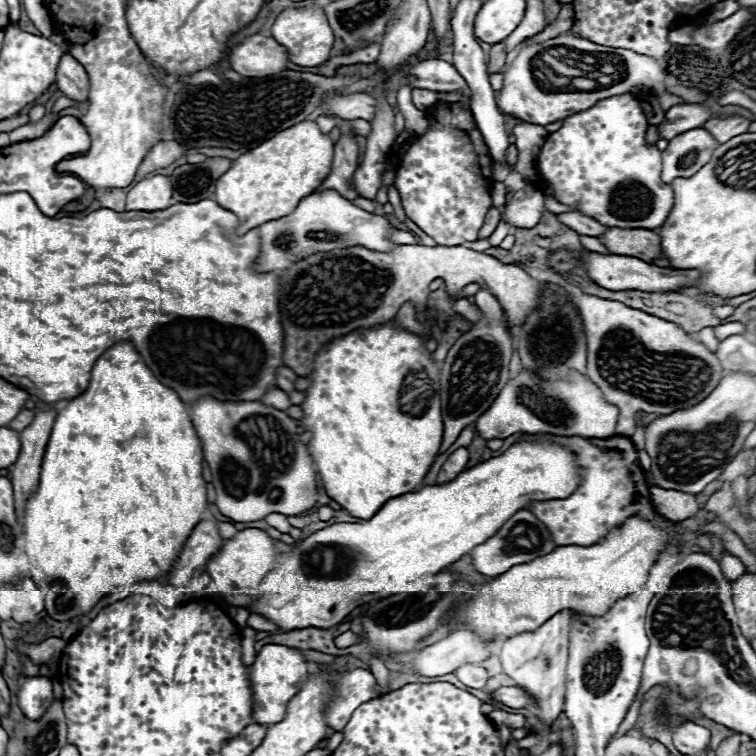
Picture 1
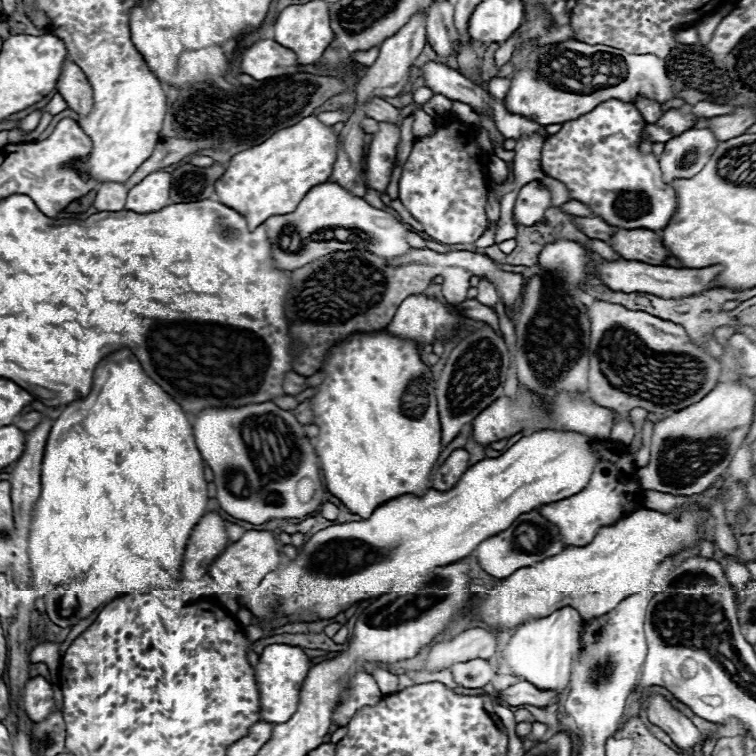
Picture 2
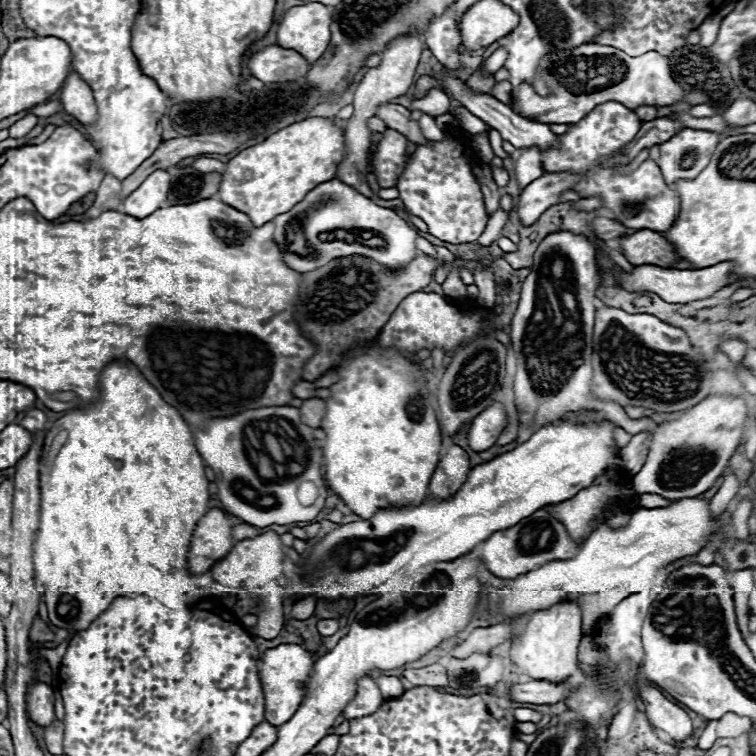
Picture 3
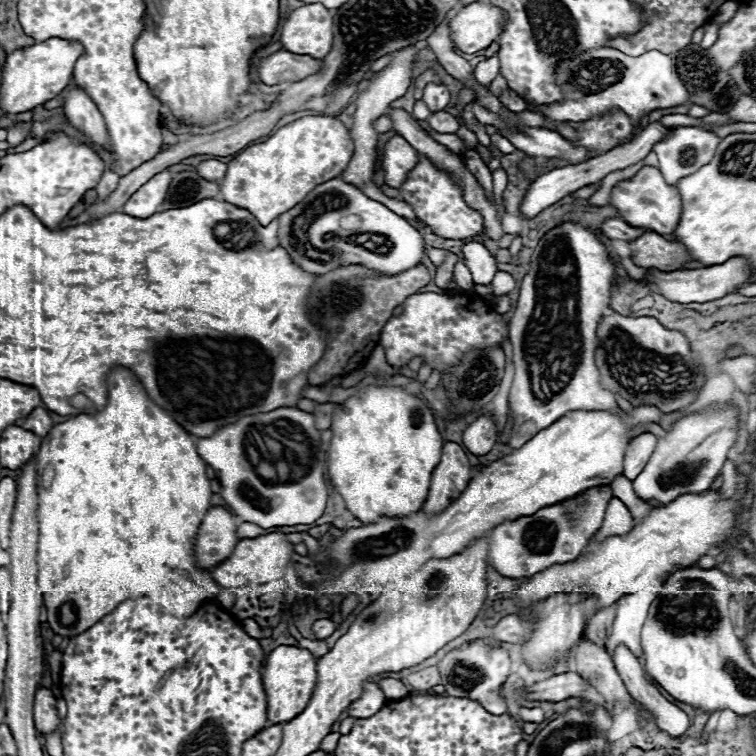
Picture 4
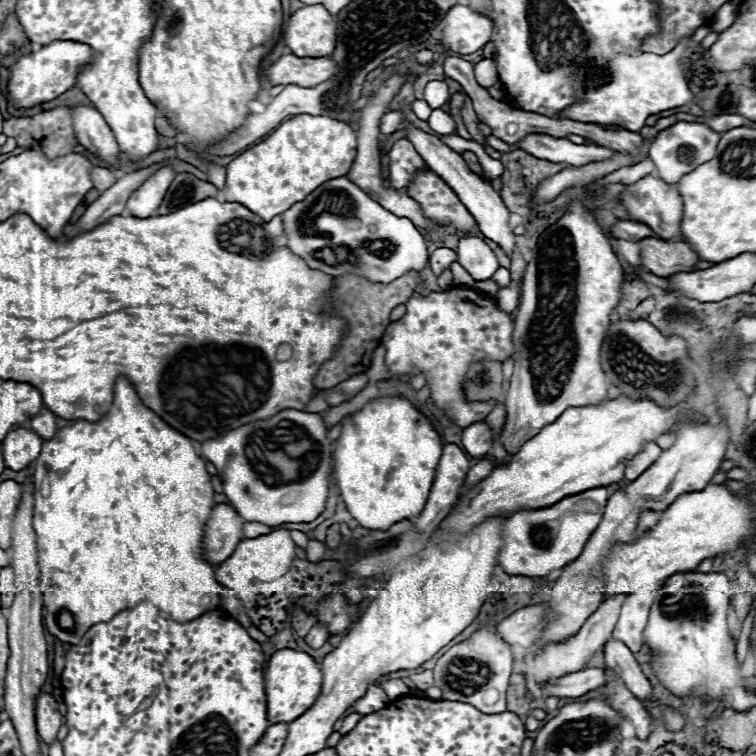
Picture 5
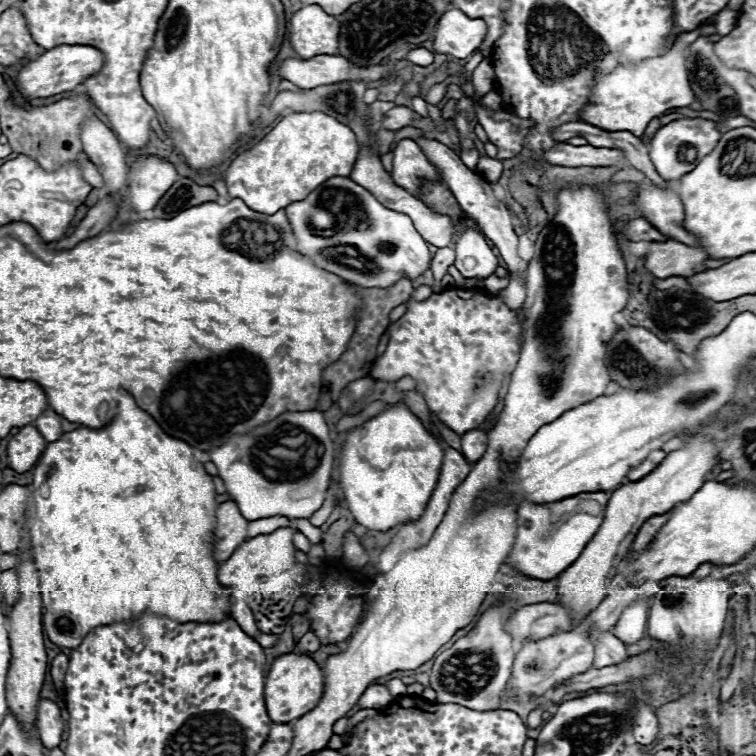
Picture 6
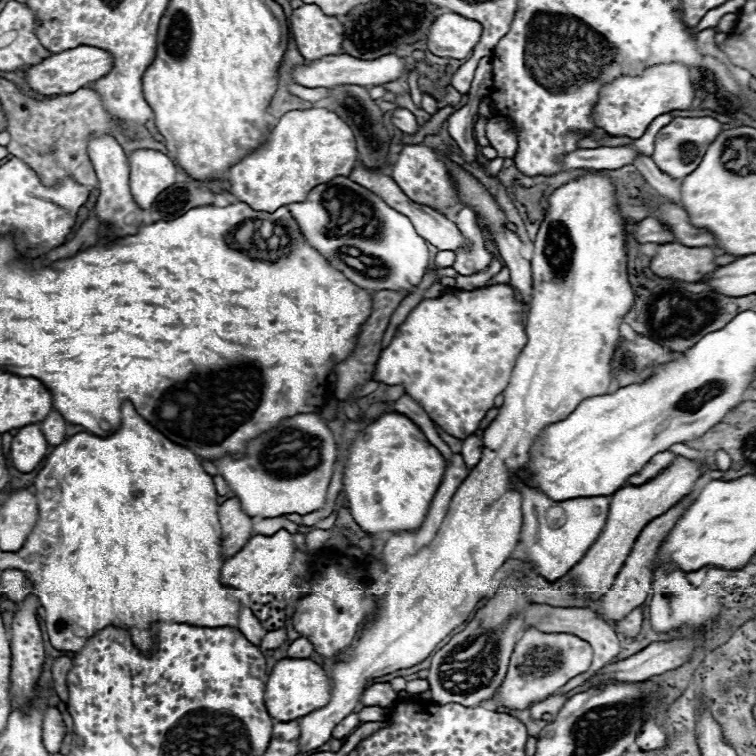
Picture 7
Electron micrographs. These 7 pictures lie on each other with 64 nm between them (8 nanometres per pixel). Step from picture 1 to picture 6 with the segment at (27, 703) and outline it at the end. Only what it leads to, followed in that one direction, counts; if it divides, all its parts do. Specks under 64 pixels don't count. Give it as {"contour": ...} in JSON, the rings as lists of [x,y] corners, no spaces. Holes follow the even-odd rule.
{"contour":[[[40,698],[36,728],[38,728],[40,740],[46,748],[54,748],[62,742],[64,720],[60,718],[60,708],[56,702],[52,702],[48,698]]]}

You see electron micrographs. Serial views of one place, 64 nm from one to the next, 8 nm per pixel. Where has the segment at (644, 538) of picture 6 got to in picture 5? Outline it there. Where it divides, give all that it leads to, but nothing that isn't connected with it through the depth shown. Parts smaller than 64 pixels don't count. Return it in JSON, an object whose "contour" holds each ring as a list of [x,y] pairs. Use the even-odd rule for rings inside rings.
{"contour":[[[646,510],[646,512],[640,512],[640,518],[638,518],[638,528],[636,528],[636,534],[642,534],[646,532],[648,528],[652,528],[660,518],[660,512],[654,512],[654,510]]]}

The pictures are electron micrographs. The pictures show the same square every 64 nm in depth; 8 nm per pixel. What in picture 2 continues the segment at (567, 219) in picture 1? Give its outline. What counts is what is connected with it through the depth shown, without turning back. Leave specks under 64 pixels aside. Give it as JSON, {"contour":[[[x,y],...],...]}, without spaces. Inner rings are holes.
{"contour":[[[574,216],[574,224],[588,236],[588,238],[598,238],[598,240],[608,240],[618,228],[608,226],[604,220],[592,216],[592,218],[582,218]]]}

